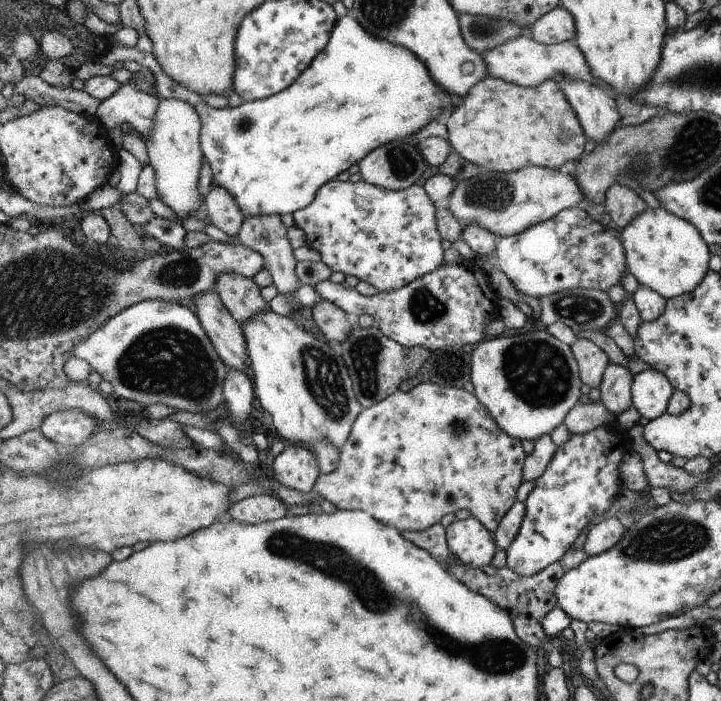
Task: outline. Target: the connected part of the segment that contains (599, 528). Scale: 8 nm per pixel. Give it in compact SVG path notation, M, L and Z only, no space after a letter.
M608 518L591 526L584 544L586 554L589 557L598 556L610 550L622 538L626 530L627 528L616 518Z

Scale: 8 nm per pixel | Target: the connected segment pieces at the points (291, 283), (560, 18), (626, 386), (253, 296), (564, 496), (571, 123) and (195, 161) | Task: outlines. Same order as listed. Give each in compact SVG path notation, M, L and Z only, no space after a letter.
M264 215L264 216L248 216L243 220L239 233L237 234L237 241L242 242L244 246L250 246L252 250L258 250L266 262L266 267L270 270L273 278L273 284L278 290L278 294L284 294L286 298L290 298L296 288L300 286L300 280L296 276L296 259L288 237L286 236L287 227L281 221L280 216Z
M560 6L533 22L532 34L536 42L545 45L574 41L576 26L574 18L568 10Z
M613 362L604 370L600 384L601 400L610 412L622 413L633 405L631 382L634 379L632 376L633 374L626 367Z
M223 274L216 281L214 290L241 327L244 322L250 322L258 314L264 314L270 309L269 304L260 295L256 282L242 274Z
M617 423L610 427L601 425L586 434L570 432L568 441L562 447L556 448L556 454L550 460L546 472L535 480L536 484L524 502L526 512L521 529L506 550L507 567L510 570L520 576L529 577L546 570L555 562L561 562L590 521L611 508L612 500L620 494L624 484L620 476L620 462L626 456L624 452L628 448L624 442L630 440L626 433Z
M484 78L476 86L472 86L464 102L460 102L460 106L452 110L452 114L443 121L447 126L448 140L453 150L478 168L499 173L516 172L527 166L541 166L554 170L567 168L568 163L584 155L587 139L574 107L554 80L546 81L540 86L523 87L504 82L500 78Z
M164 98L156 124L156 134L143 135L150 165L158 175L158 199L165 202L180 220L188 220L194 212L206 207L200 190L200 176L204 168L203 132L204 120L193 103L175 98Z

